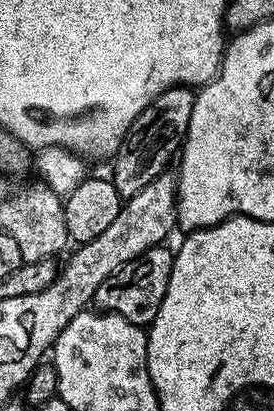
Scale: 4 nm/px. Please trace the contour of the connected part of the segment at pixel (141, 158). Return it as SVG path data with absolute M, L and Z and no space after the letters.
M180 84L161 92L148 104L147 110L136 120L130 132L124 136L121 148L110 163L109 177L117 188L120 199L137 196L145 184L153 181L158 174L164 173L167 166L180 153L183 138L187 134L189 116L193 114L196 91L186 84Z

